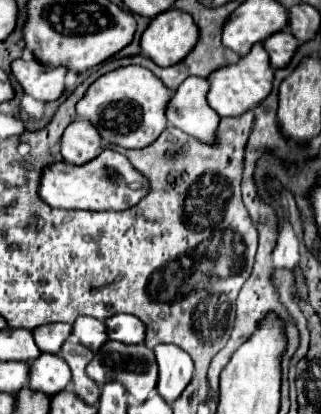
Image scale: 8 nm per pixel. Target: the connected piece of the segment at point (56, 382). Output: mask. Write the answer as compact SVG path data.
M40 354L40 358L30 362L28 386L48 396L58 394L58 390L66 390L70 386L70 368L60 356Z

